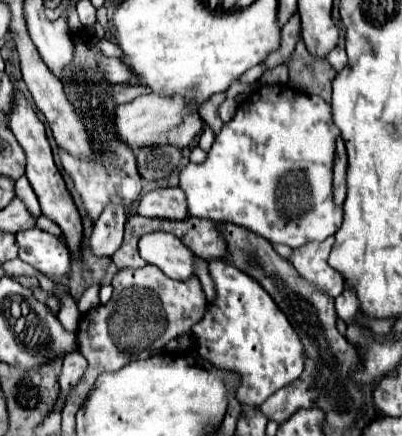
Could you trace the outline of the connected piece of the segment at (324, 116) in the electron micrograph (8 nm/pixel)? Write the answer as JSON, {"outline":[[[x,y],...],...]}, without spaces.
{"outline":[[[261,86],[257,92],[253,92],[253,96],[249,100],[245,100],[237,108],[237,114],[233,116],[233,120],[223,124],[221,132],[215,136],[215,142],[213,142],[211,150],[207,152],[207,160],[203,164],[191,164],[189,162],[181,170],[181,174],[179,174],[181,190],[185,192],[185,198],[187,198],[189,216],[207,218],[207,220],[227,220],[227,222],[245,226],[247,230],[253,230],[253,232],[261,234],[263,238],[267,238],[273,244],[287,244],[291,248],[299,248],[307,242],[321,242],[321,240],[333,236],[343,222],[343,208],[333,202],[333,158],[335,158],[335,140],[339,136],[341,136],[341,130],[333,122],[333,108],[323,98],[297,92],[289,86],[281,86],[281,88],[279,86]]]}

